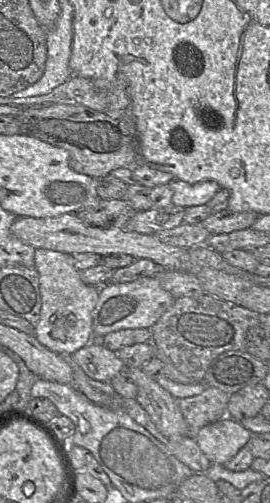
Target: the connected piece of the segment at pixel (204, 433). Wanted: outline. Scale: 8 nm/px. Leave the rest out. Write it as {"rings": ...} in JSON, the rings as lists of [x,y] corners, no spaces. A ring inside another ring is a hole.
{"rings":[[[229,417],[201,428],[194,439],[212,464],[224,465],[250,440],[251,432]]]}

